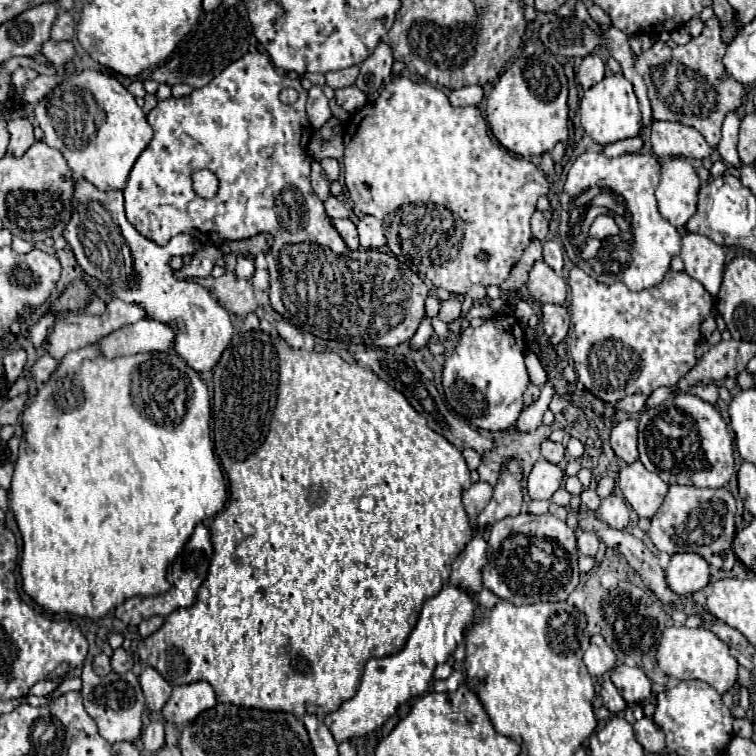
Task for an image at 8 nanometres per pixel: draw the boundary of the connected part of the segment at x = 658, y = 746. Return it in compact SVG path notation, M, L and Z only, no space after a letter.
M643 717L633 725L637 741L643 745L647 753L663 753L665 749L665 735L663 731L653 723L651 717Z

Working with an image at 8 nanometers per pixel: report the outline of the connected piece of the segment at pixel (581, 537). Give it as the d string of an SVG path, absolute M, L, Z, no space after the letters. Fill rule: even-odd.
M577 531L577 547L579 547L579 553L595 557L595 553L599 549L599 539L593 533Z

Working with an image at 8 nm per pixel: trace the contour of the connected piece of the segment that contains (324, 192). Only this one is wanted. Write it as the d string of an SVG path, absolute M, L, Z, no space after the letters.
M319 161L311 163L311 177L309 179L311 179L311 187L317 193L317 197L321 201L325 201L329 197L329 179L327 179L323 167L319 165Z

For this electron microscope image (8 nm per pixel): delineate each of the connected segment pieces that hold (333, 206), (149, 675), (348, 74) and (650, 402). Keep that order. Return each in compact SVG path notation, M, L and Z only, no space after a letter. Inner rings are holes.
M333 195L325 201L325 209L327 209L327 215L331 219L345 219L345 217L349 217L349 209Z
M151 667L143 669L141 677L141 689L145 693L145 703L149 711L161 711L163 705L169 701L171 695L171 685Z
M353 65L353 67L341 69L341 71L329 71L329 73L325 73L325 79L331 89L343 89L343 87L353 85L357 75L359 75L359 67Z
M663 387L663 389L657 389L657 391L653 391L649 397L647 397L647 409L649 407L657 407L657 405L661 405L667 397L673 397L675 393L673 393L673 389L671 387Z

